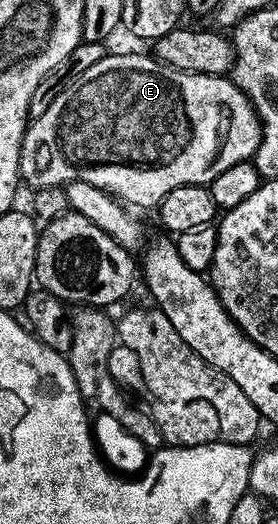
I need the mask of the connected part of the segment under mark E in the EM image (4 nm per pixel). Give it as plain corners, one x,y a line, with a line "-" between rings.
107,53
105,58
96,60
96,64
92,64
92,68
88,68
76,78
71,78
60,92
60,96
56,96
56,100
52,100
52,108
47,108
44,111
44,116
33,119
27,125
26,134
22,137
20,164
18,165
18,173
25,185
27,182
30,188
43,190
49,186
65,188
73,182
83,182
105,190
106,193
114,195
123,203
129,204
128,202
131,202
134,206
156,208
164,200
164,196
168,196
168,192
172,192
172,188
180,188
188,184
206,186
212,180
216,180
216,176
220,176
220,172
232,168
232,164
249,162
253,159
256,148
262,139
262,124
258,121
258,113
246,98
245,92
234,81
229,77
217,74
189,74
173,70
172,67
165,66
149,53
146,54

